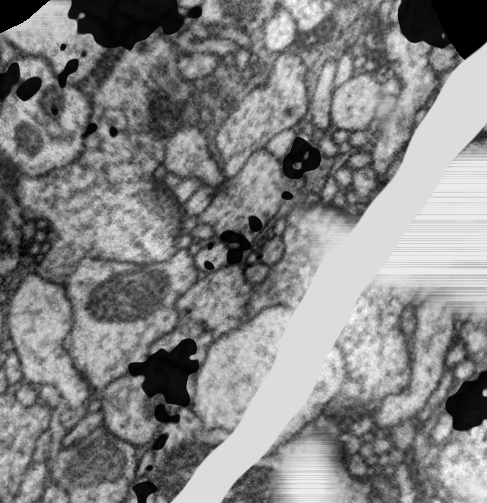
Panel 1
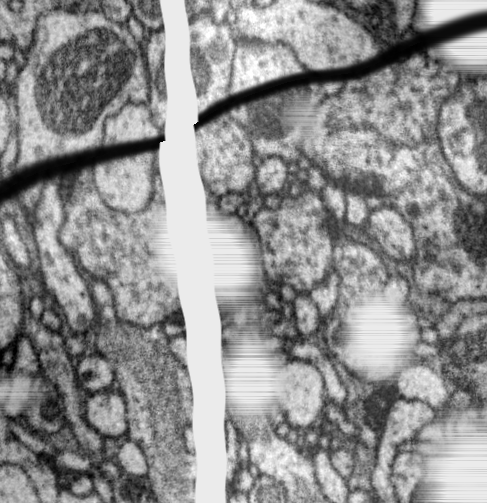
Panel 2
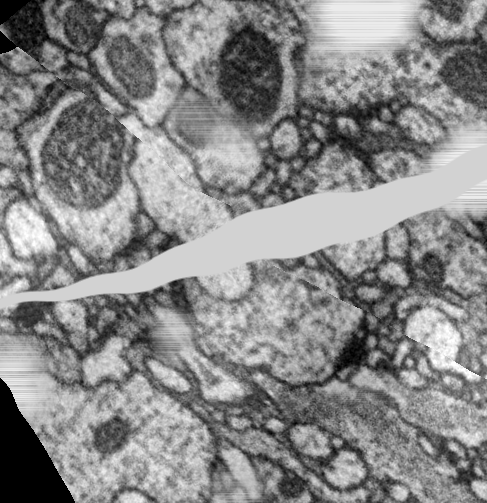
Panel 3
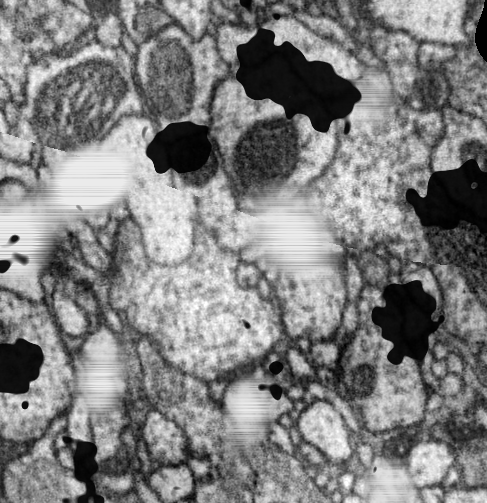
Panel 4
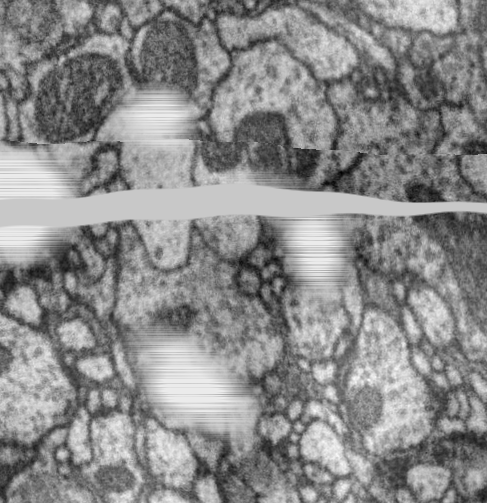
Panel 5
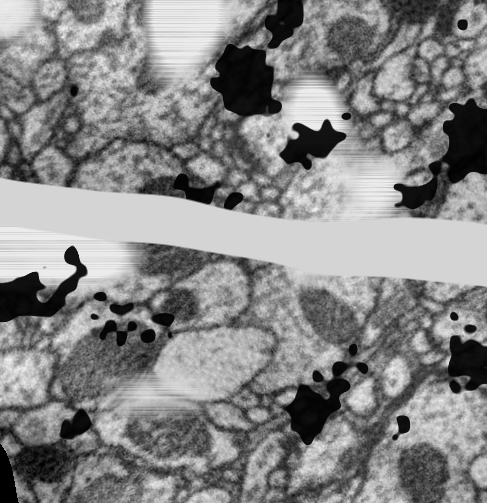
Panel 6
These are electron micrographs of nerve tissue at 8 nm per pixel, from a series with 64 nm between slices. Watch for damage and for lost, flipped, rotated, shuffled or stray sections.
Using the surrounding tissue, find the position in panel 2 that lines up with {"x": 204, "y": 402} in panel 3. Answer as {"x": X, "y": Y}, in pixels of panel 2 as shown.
{"x": 35, "y": 287}

